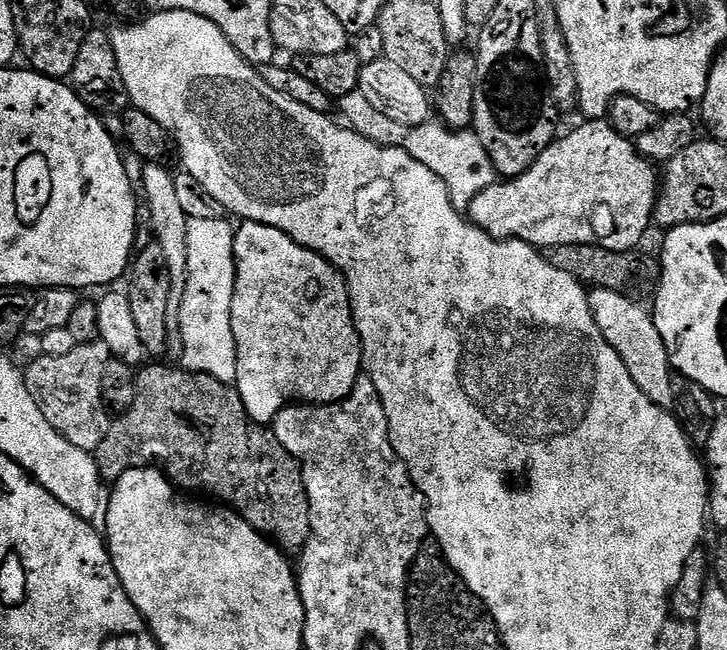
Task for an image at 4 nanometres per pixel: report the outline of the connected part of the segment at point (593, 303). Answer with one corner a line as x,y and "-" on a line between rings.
593,288
589,291
588,301
594,314
594,322
598,330
602,330
602,338
618,350
618,358
626,362
626,370
630,370
630,378
638,382
638,390
650,398
658,406
669,410
674,406
674,386
672,377
674,369
666,354
666,346
662,342
662,334
658,334
658,326
652,320
652,313
647,307
635,304
631,295
615,292
609,288

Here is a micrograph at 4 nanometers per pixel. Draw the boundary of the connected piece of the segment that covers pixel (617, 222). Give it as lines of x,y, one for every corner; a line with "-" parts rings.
607,119
588,120
581,128
563,136
564,133
553,140
530,170
515,178
501,179
482,190
482,194
470,202
467,219
496,240
521,240
537,250
571,244
593,244
615,252
639,249
640,239
654,224
658,172
653,161
642,156
635,143
629,137
618,134

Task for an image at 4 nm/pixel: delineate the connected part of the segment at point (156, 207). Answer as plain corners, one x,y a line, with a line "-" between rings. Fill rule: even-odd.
147,163
143,170
143,182
140,185
142,196
146,198
148,214
154,232
154,242
161,246
162,254
166,257
166,266
170,266
170,302
166,313
166,326
168,327
169,357
183,357
184,343
180,333
180,315
182,314
182,294
186,294
186,257
187,257
187,227
188,215
179,204
174,189
175,177
168,172
165,165

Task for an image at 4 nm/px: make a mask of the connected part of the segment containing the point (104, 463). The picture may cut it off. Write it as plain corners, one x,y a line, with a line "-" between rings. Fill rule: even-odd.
164,362
145,363
137,371
134,406
111,421
109,433
94,453
100,477
105,482
114,482
131,468
158,468
177,489
188,494
205,492
213,496
208,498
231,508
250,522
254,530
271,538
281,552
299,553
307,546
312,533
310,502
300,463
288,453
282,442
278,442
271,427
250,418
233,385
218,382
218,378
210,374
190,372
183,366
167,368
160,363

